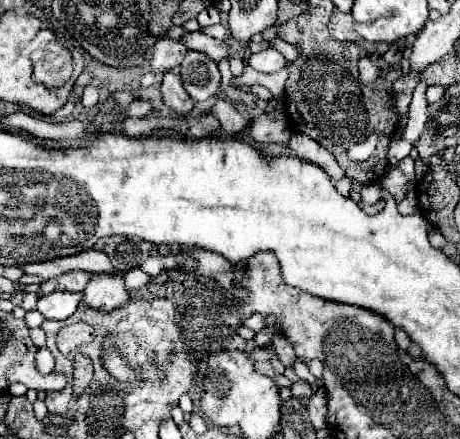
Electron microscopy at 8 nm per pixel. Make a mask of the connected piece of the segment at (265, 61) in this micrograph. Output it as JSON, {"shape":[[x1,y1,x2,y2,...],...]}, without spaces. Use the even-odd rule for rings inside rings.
{"shape":[[266,48,266,50,262,50,262,52,252,54,252,56,248,58,248,64,250,64,256,72,278,72,278,70,286,64,286,60,284,60,284,56,282,56,278,50]]}

